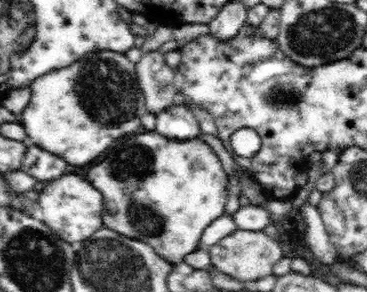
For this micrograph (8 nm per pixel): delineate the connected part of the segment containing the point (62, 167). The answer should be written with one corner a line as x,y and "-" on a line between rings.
28,144
21,170
38,181
57,180
68,172
68,164
60,155
52,154
36,145

